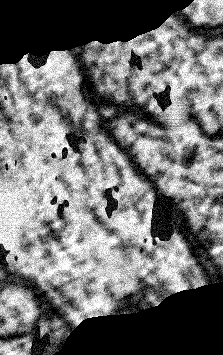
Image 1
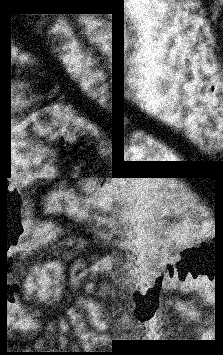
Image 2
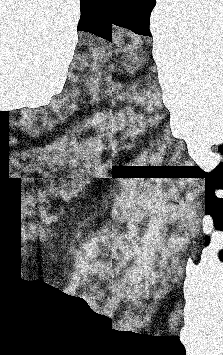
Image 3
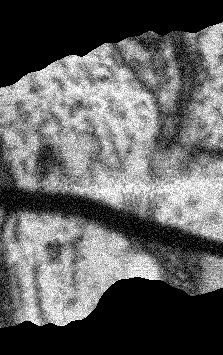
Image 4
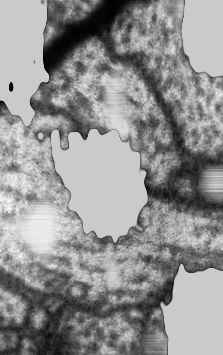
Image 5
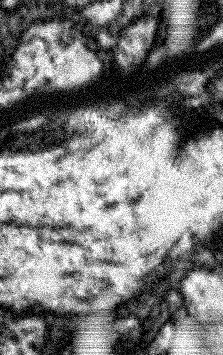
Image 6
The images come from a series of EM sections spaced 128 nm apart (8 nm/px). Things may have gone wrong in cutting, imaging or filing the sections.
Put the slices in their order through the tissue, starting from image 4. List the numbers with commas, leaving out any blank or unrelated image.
4, 2, 6, 1, 5, 3

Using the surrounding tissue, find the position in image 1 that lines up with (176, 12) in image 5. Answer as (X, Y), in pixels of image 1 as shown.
(205, 49)

